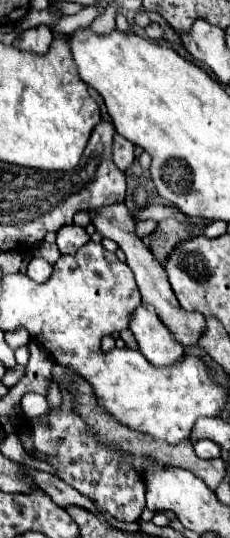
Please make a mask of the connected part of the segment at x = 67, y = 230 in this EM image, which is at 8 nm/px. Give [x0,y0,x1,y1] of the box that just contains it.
[57,225,89,255]

